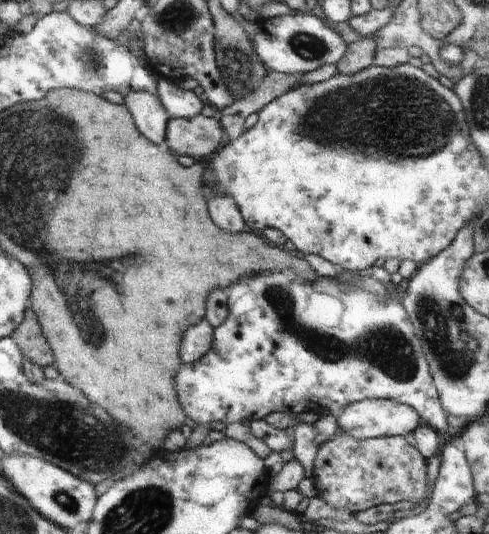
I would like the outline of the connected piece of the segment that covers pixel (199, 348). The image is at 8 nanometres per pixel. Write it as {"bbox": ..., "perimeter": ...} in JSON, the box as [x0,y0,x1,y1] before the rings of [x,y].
{"bbox":[181,317,214,365],"perimeter":[[[205,317],[199,319],[197,323],[193,323],[181,339],[181,363],[191,365],[191,363],[204,357],[205,353],[211,349],[213,333],[214,328],[209,325],[209,321]]]}

